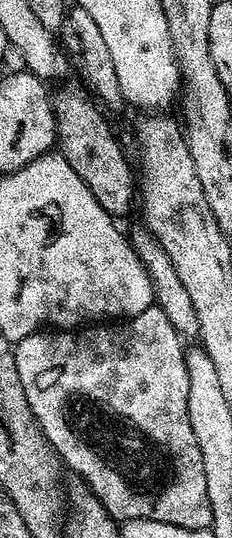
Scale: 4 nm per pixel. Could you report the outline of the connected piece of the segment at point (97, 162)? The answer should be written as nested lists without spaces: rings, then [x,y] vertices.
[[[83,85],[80,86],[64,86],[57,94],[55,91],[51,95],[58,153],[64,157],[66,164],[70,164],[70,168],[74,168],[74,172],[78,172],[82,184],[90,188],[94,200],[102,204],[106,213],[120,220],[123,214],[131,212],[132,201],[137,201],[138,180],[132,176],[132,166],[111,124],[104,119],[105,111],[97,105],[92,94]]]

